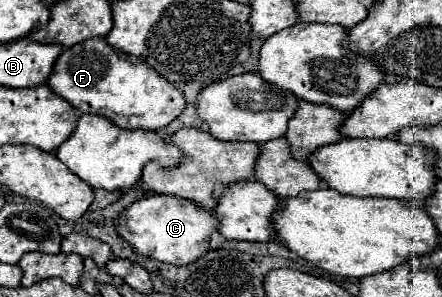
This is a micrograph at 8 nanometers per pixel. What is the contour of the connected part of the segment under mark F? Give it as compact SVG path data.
M88 39L78 43L62 51L48 85L78 111L104 115L122 129L158 131L168 127L186 107L184 91L166 81L148 63L140 59L134 63L120 55L124 53L108 45L106 39Z

